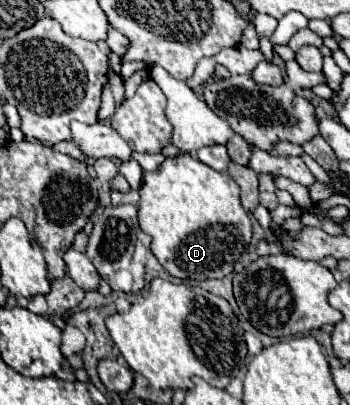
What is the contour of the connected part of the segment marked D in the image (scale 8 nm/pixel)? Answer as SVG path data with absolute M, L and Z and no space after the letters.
M181 154L175 158L165 158L157 172L143 174L145 184L139 190L139 226L143 232L151 234L151 252L157 256L159 264L173 278L191 278L191 280L207 280L207 278L225 278L233 272L235 262L247 250L251 242L251 220L239 200L239 186L229 178L229 174L221 174L207 164L201 164L197 158L189 154Z

